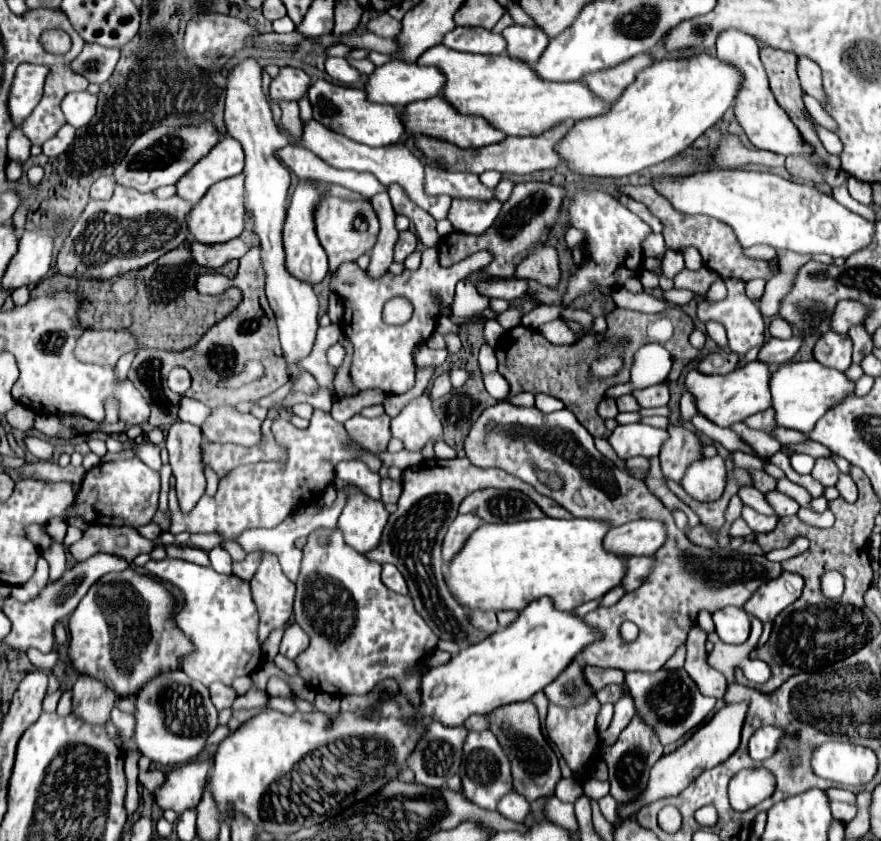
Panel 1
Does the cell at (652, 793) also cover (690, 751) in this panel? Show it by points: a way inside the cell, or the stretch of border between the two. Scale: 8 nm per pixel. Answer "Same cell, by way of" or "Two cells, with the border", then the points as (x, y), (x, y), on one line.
Same cell, by way of (674, 773)

